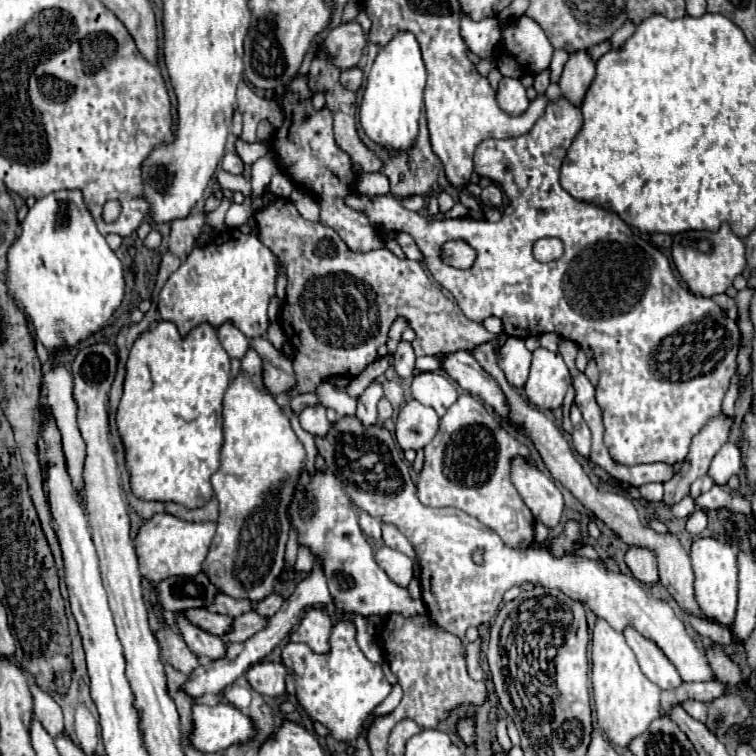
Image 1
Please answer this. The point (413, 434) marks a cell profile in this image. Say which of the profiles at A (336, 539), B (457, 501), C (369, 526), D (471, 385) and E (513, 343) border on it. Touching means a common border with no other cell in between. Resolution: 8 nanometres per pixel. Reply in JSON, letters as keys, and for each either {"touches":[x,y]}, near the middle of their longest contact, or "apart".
{"A":"apart","B":{"touches":[435,435]},"C":"apart","D":"apart","E":"apart"}

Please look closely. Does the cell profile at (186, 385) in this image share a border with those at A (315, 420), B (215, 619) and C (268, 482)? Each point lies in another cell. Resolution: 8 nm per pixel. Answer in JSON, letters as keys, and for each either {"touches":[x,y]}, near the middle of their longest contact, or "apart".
{"A":"apart","B":"apart","C":{"touches":[223,439]}}

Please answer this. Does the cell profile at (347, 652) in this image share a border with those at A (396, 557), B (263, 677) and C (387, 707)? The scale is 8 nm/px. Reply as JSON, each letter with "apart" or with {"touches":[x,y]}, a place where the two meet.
{"A":"apart","B":{"touches":[287,665]},"C":{"touches":[383,700]}}

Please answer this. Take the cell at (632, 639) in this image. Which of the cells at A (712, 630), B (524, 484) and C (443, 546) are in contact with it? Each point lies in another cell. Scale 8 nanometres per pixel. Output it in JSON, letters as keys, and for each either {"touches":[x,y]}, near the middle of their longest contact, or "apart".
{"A":"apart","B":"apart","C":{"touches":[657,648]}}

